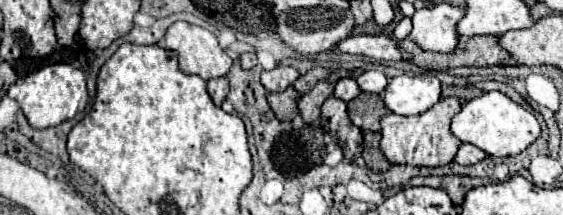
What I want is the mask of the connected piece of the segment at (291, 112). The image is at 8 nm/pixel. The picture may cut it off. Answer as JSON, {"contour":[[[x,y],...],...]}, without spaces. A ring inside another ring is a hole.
{"contour":[[[289,86],[285,92],[279,92],[279,94],[277,92],[267,94],[267,102],[281,122],[291,122],[299,114],[297,112],[297,98],[299,98],[299,94],[293,86]]]}

